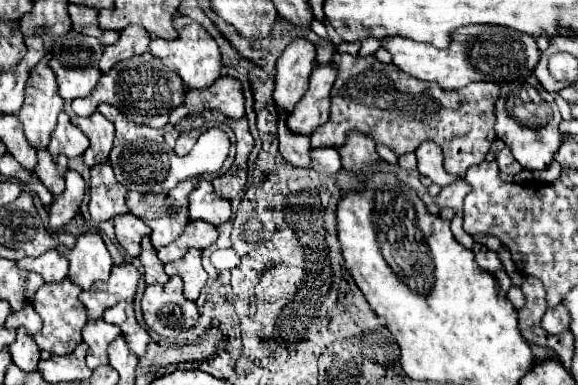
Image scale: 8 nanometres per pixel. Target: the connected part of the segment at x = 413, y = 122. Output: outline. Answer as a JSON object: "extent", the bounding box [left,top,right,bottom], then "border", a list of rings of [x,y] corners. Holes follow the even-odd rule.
{"extent":[311,52,499,178],"border":[[[339,52],[333,56],[333,64],[337,64],[339,74],[337,82],[333,84],[331,116],[327,124],[319,126],[311,134],[313,148],[341,146],[349,130],[361,130],[373,136],[377,142],[387,144],[397,154],[415,152],[421,142],[433,140],[443,148],[447,172],[459,178],[463,178],[471,166],[485,160],[485,154],[495,140],[493,104],[499,94],[497,84],[473,82],[461,90],[447,92],[447,98],[439,98],[439,90],[429,88],[429,92],[425,92],[425,106],[421,110],[421,80],[397,70],[397,66],[381,64],[373,56],[359,58]],[[461,92],[466,98],[457,100]],[[427,100],[431,104],[427,104]],[[427,116],[431,116],[431,120]]]}

